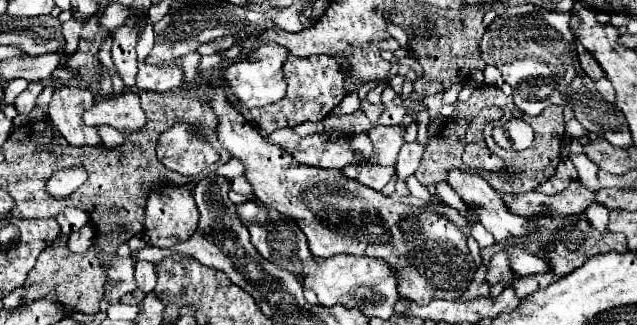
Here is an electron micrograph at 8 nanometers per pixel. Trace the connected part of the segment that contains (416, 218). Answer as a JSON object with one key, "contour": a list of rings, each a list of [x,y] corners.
{"contour":[[[187,54],[187,58],[179,58],[175,60],[183,72],[185,72],[185,86],[189,92],[201,96],[207,94],[211,98],[211,108],[215,110],[215,114],[219,116],[219,126],[217,126],[217,136],[219,142],[223,144],[223,148],[227,148],[231,152],[231,156],[239,158],[245,168],[247,174],[245,178],[249,180],[249,184],[253,186],[253,194],[265,204],[271,206],[287,216],[291,216],[299,228],[305,232],[307,236],[307,244],[313,256],[317,258],[329,258],[333,254],[353,254],[353,256],[367,256],[367,258],[381,258],[383,262],[387,262],[387,266],[391,268],[393,276],[397,278],[397,292],[401,298],[409,298],[417,304],[429,304],[435,298],[443,298],[443,300],[457,300],[467,286],[473,280],[473,274],[477,270],[473,256],[469,254],[467,248],[467,236],[461,228],[457,228],[453,222],[449,222],[447,218],[433,214],[429,210],[417,210],[409,204],[397,202],[389,196],[383,196],[381,192],[375,192],[355,180],[343,178],[341,170],[323,170],[323,168],[315,168],[315,166],[307,166],[307,164],[299,164],[289,152],[285,152],[281,146],[269,144],[265,140],[265,136],[261,136],[225,98],[223,88],[211,88],[207,84],[199,84],[199,54]]]}

